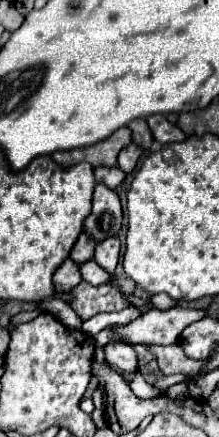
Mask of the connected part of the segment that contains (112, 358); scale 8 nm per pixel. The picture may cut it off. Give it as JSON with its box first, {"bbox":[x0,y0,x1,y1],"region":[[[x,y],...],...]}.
{"bbox":[104,342,138,374],"region":[[[112,342],[104,346],[106,360],[112,368],[120,368],[124,374],[136,374],[138,372],[138,356],[130,344]]]}

